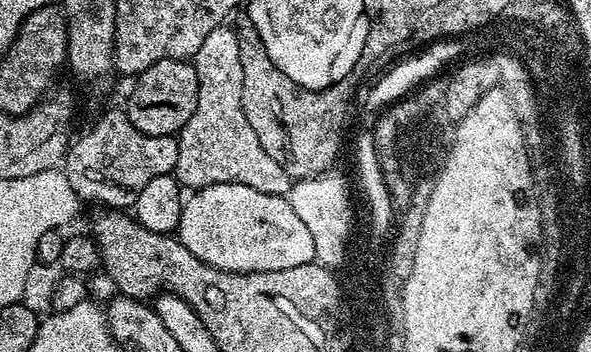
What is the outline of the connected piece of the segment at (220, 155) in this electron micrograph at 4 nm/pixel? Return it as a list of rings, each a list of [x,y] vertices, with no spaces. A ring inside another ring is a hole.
[[[218,25],[203,47],[192,57],[199,79],[199,99],[191,119],[176,134],[179,157],[173,168],[178,182],[186,190],[205,189],[208,185],[246,185],[264,193],[288,194],[291,175],[283,171],[259,143],[259,135],[251,131],[247,115],[243,115],[243,63],[239,63],[239,39],[236,28]]]

